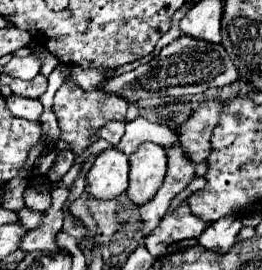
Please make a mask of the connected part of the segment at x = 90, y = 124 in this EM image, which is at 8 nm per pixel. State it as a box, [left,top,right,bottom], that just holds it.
[54,81,126,155]

